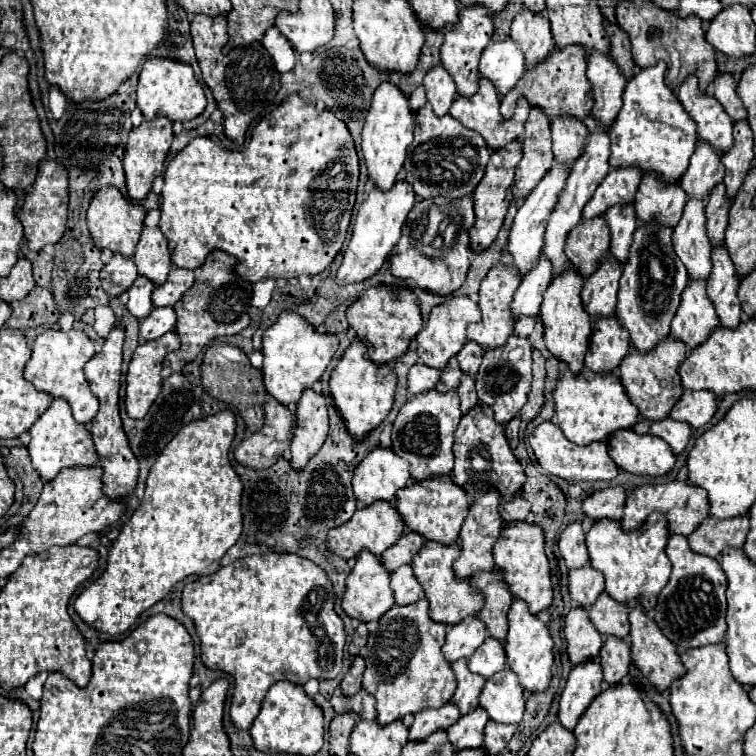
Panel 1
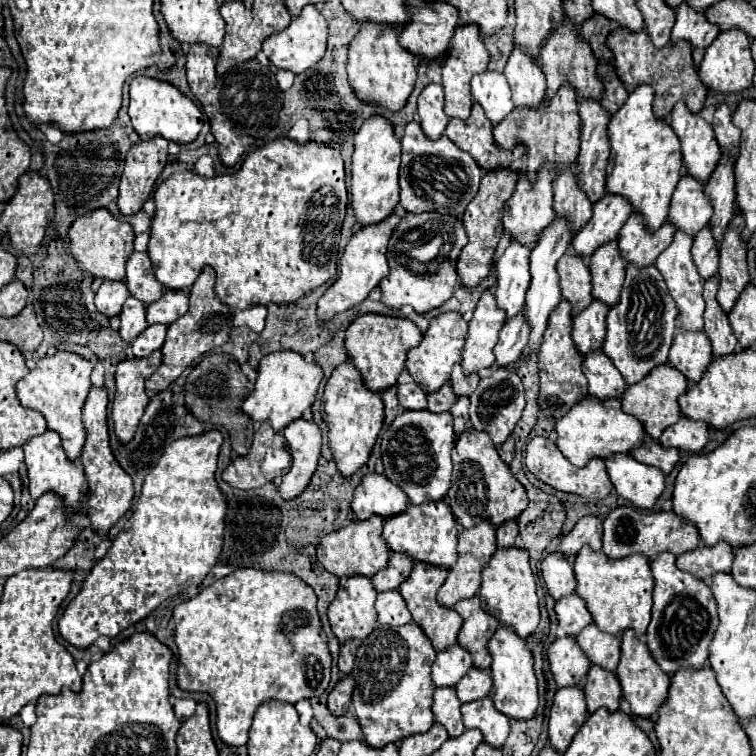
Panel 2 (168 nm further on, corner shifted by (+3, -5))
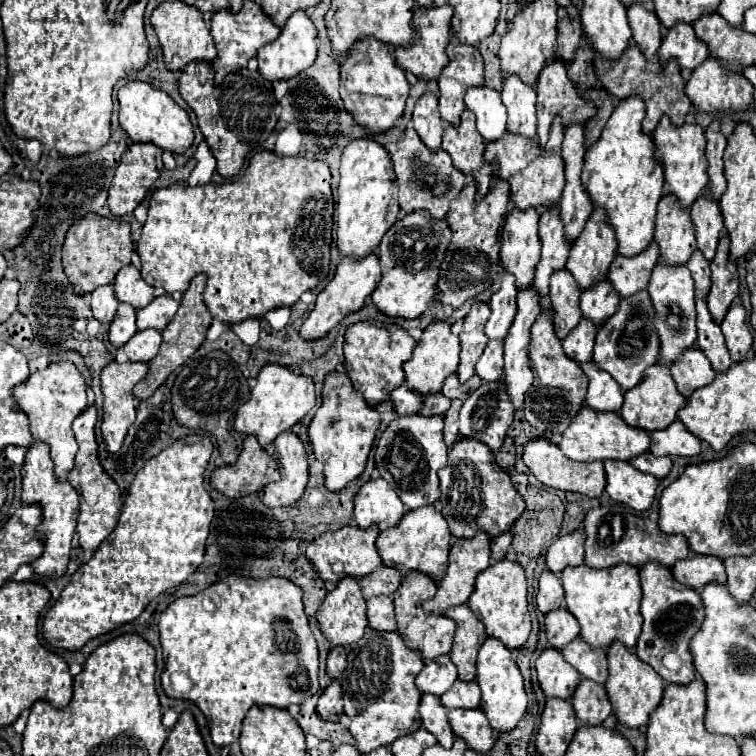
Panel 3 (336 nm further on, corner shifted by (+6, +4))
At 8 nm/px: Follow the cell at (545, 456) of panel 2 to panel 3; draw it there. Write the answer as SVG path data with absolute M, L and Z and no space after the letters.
M535 438L535 440L529 440L525 444L523 462L535 474L535 478L539 482L543 482L545 486L551 486L551 488L557 488L557 490L569 490L569 492L587 494L589 498L599 498L601 492L605 490L605 470L603 470L603 462L601 460L599 462L591 462L591 464L571 462L565 454L561 454L557 444L549 442L545 438Z

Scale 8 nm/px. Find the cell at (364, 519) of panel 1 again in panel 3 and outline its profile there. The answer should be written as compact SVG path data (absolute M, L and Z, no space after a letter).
M355 524L343 526L343 528L335 530L335 532L323 532L319 538L315 538L315 542L311 542L307 546L307 560L315 566L319 578L325 580L325 582L337 584L345 576L361 578L365 574L371 574L373 570L377 570L383 564L381 558L379 558L377 546L375 546L377 536L379 536L377 526L359 528Z

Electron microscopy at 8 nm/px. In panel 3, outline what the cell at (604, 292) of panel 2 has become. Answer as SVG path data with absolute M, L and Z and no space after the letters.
M603 278L583 290L581 294L581 310L583 316L589 316L597 326L607 320L607 316L615 314L619 306L619 294L613 290L609 278Z

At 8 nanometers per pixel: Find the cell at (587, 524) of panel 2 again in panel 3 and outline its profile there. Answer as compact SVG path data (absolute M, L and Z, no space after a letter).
M573 530L557 538L547 550L547 568L555 574L563 572L565 566L583 564L585 556L585 530Z

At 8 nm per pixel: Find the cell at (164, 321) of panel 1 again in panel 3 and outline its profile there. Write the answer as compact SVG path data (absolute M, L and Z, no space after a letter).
M155 328L139 330L123 348L133 362L149 362L159 352L161 344L161 332Z

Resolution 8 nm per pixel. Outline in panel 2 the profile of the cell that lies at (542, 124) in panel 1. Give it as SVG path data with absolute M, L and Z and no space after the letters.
M540 169L538 181L532 187L526 179L526 173L522 171L518 185L514 189L514 195L506 203L506 213L504 213L504 219L502 219L504 231L510 235L512 241L524 243L524 247L534 249L534 245L540 239L540 233L552 223L552 219L554 219L554 209L552 209L552 177L550 177L550 171Z

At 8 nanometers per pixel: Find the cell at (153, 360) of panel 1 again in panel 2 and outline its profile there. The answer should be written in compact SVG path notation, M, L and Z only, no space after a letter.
M154 351L146 359L126 359L116 369L116 397L112 403L114 433L120 443L128 443L134 437L140 417L148 405L144 381L160 365L162 353Z

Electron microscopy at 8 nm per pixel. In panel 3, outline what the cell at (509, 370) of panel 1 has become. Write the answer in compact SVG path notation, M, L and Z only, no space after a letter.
M495 380L495 382L483 382L477 390L469 392L467 400L461 406L459 414L459 432L465 438L475 438L485 442L493 452L497 452L505 440L505 432L513 422L515 408L511 404L511 398L507 394L507 384L505 380Z

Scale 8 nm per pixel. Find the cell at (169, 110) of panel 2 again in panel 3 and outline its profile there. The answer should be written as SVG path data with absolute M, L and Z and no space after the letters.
M129 80L125 86L119 88L119 124L129 134L133 142L153 142L163 150L171 152L185 152L193 144L193 124L185 108L177 106L173 98L167 98L167 92L161 88L143 82L143 80Z

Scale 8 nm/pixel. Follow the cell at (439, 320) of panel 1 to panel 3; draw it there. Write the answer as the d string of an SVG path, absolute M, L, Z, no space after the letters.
M443 320L431 322L431 324L423 330L423 336L421 336L421 340L417 342L417 346L415 346L415 350L413 350L411 360L407 360L407 362L403 364L407 386L409 386L411 390L419 392L419 394L439 392L441 386L443 386L443 380L457 370L459 350L461 350L459 336L451 332L451 324L449 324L449 322L443 322Z

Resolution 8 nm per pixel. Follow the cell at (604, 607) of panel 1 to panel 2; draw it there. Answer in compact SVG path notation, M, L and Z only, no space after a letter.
M594 623L582 629L576 637L578 647L582 647L584 655L592 665L598 665L606 671L616 671L620 661L620 641L608 633L602 633Z

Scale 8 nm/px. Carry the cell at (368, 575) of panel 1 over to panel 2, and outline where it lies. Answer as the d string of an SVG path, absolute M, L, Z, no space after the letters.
M364 575L348 577L340 585L336 599L328 607L330 627L340 643L348 639L366 639L366 635L374 631L376 595L370 579Z

